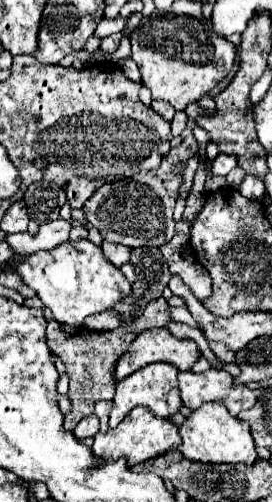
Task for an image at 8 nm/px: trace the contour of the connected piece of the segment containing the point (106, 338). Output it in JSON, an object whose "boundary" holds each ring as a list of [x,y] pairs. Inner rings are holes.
{"boundary":[[[165,298],[153,300],[147,304],[145,312],[129,326],[119,326],[109,332],[93,332],[85,326],[63,326],[55,320],[47,324],[45,336],[47,346],[63,360],[65,372],[69,376],[69,400],[71,400],[71,412],[65,414],[65,430],[73,430],[81,418],[89,416],[99,400],[113,400],[115,394],[115,362],[129,350],[131,342],[137,334],[151,328],[161,328],[171,322],[171,312],[167,308]]]}

